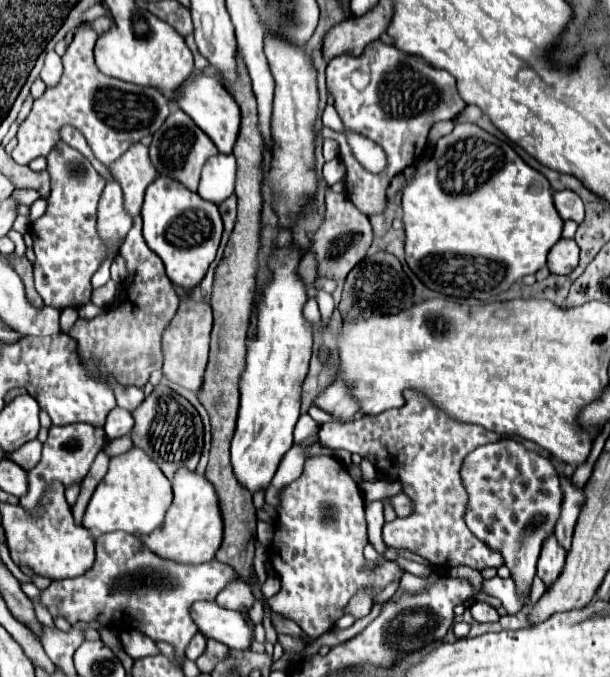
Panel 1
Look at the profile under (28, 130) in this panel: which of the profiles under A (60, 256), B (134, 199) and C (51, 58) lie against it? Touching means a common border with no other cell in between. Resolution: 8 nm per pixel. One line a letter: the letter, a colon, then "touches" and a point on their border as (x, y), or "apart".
A: touches (52, 148)
B: touches (123, 153)
C: touches (60, 76)

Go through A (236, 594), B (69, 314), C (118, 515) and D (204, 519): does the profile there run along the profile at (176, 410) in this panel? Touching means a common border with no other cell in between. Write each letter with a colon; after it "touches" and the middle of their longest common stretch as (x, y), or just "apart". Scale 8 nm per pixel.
A: apart
B: apart
C: touches (153, 461)
D: touches (180, 468)

